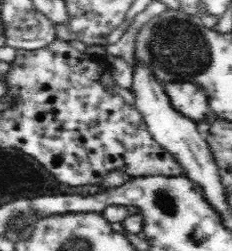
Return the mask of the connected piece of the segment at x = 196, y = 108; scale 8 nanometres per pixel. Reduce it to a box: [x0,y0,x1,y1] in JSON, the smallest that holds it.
[164,80,209,123]

